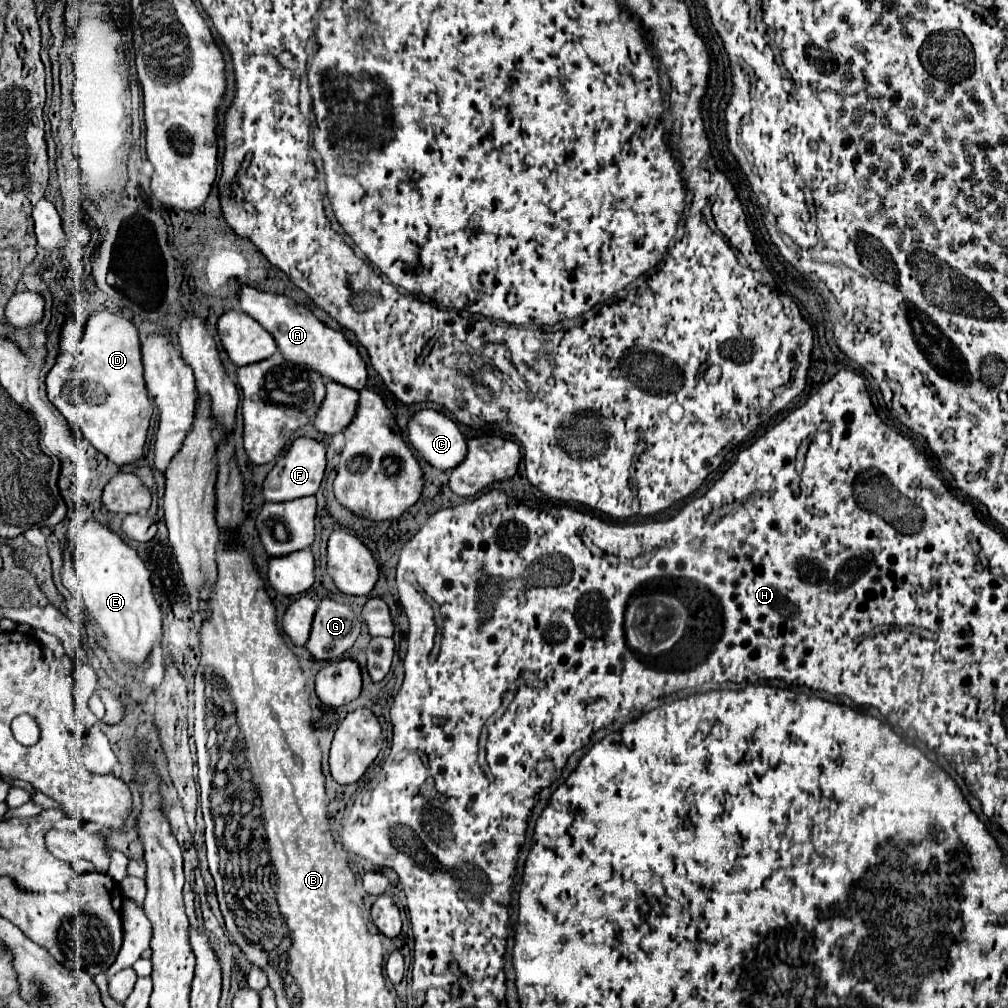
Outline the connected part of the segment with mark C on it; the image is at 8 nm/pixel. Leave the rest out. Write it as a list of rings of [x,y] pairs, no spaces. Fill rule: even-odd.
[[[419,410],[411,418],[409,442],[439,470],[453,470],[467,456],[467,442],[457,424],[435,410]]]

